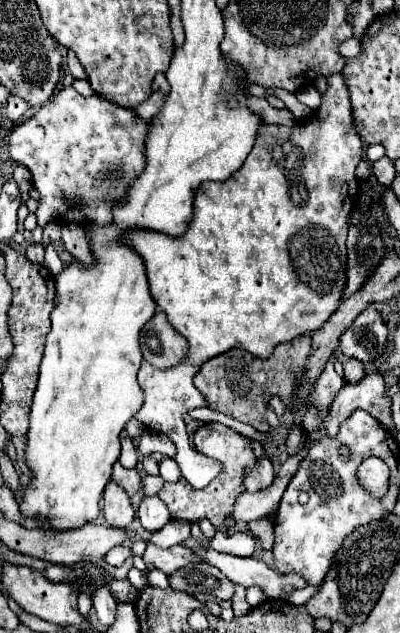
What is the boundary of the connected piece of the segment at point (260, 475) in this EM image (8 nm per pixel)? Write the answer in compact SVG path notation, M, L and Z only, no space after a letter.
M264 455L262 459L258 459L258 463L254 465L254 469L244 477L244 487L246 491L262 491L268 485L272 485L274 481L274 467L268 455Z

